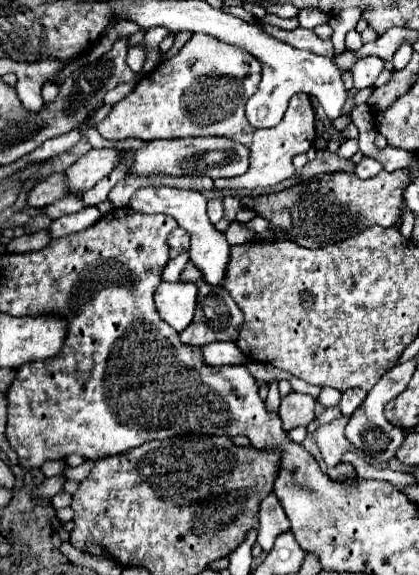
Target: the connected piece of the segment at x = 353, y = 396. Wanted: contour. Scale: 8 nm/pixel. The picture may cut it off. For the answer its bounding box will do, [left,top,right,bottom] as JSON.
[339,389,367,417]

